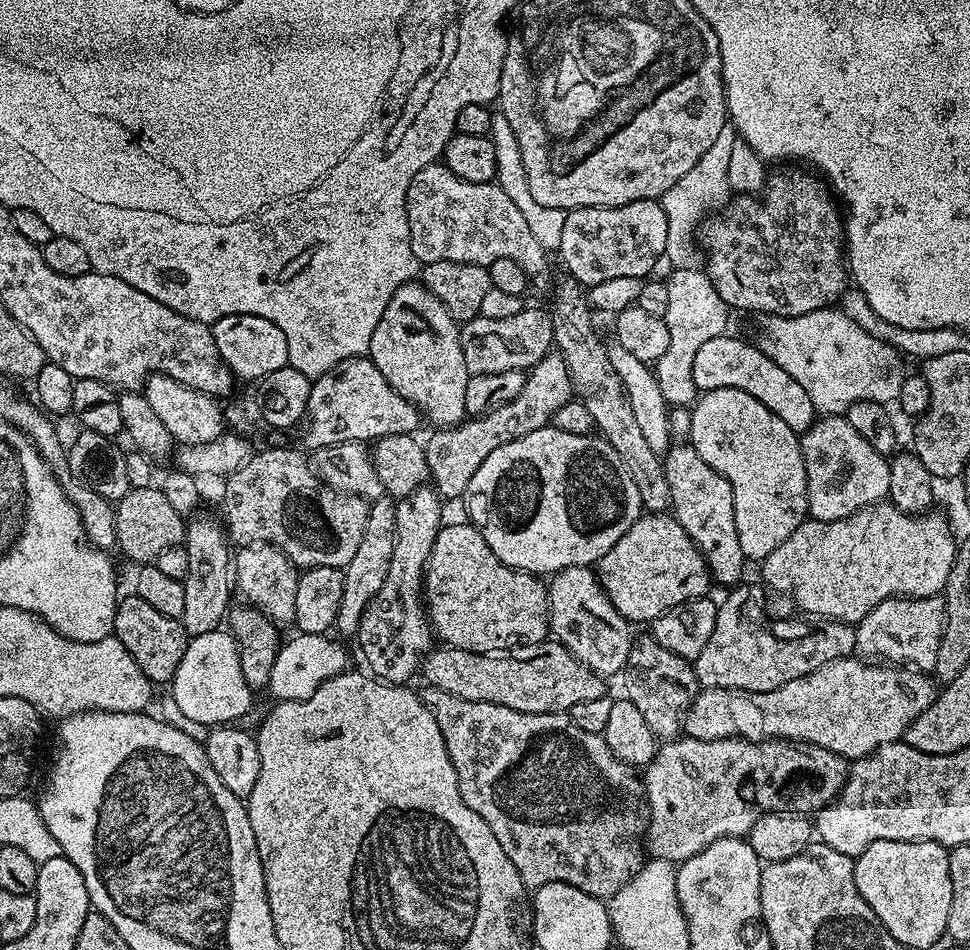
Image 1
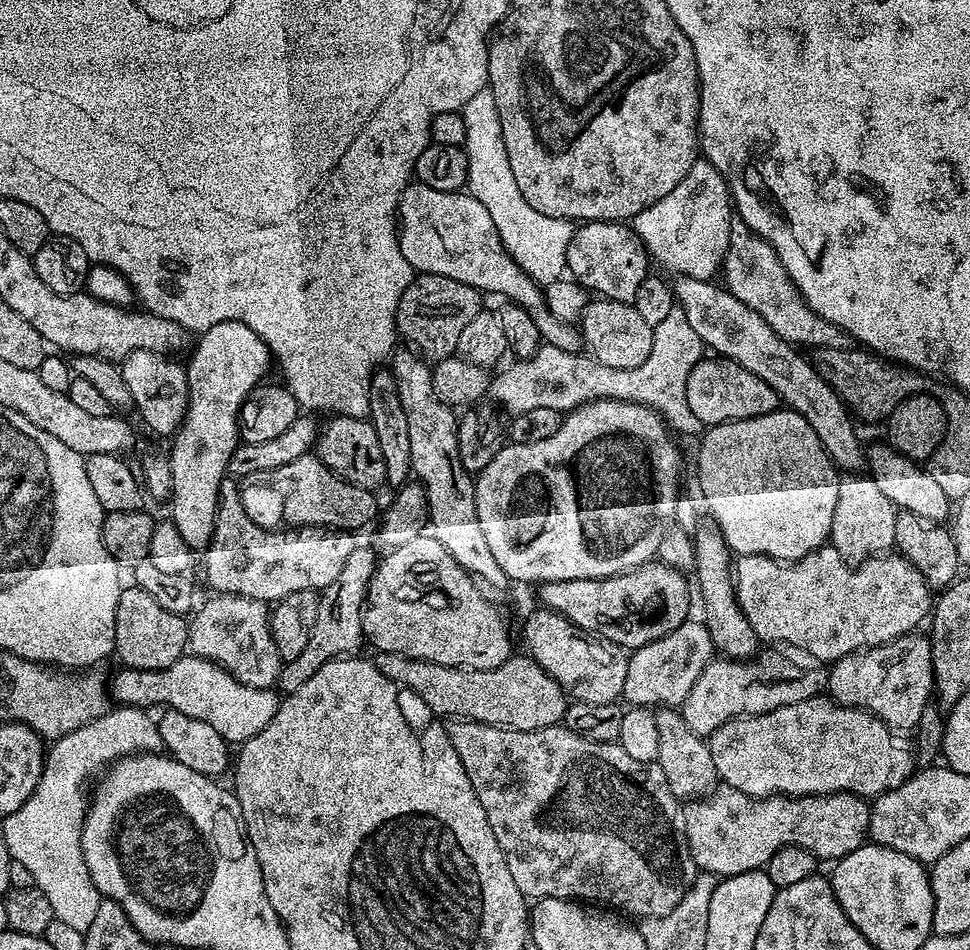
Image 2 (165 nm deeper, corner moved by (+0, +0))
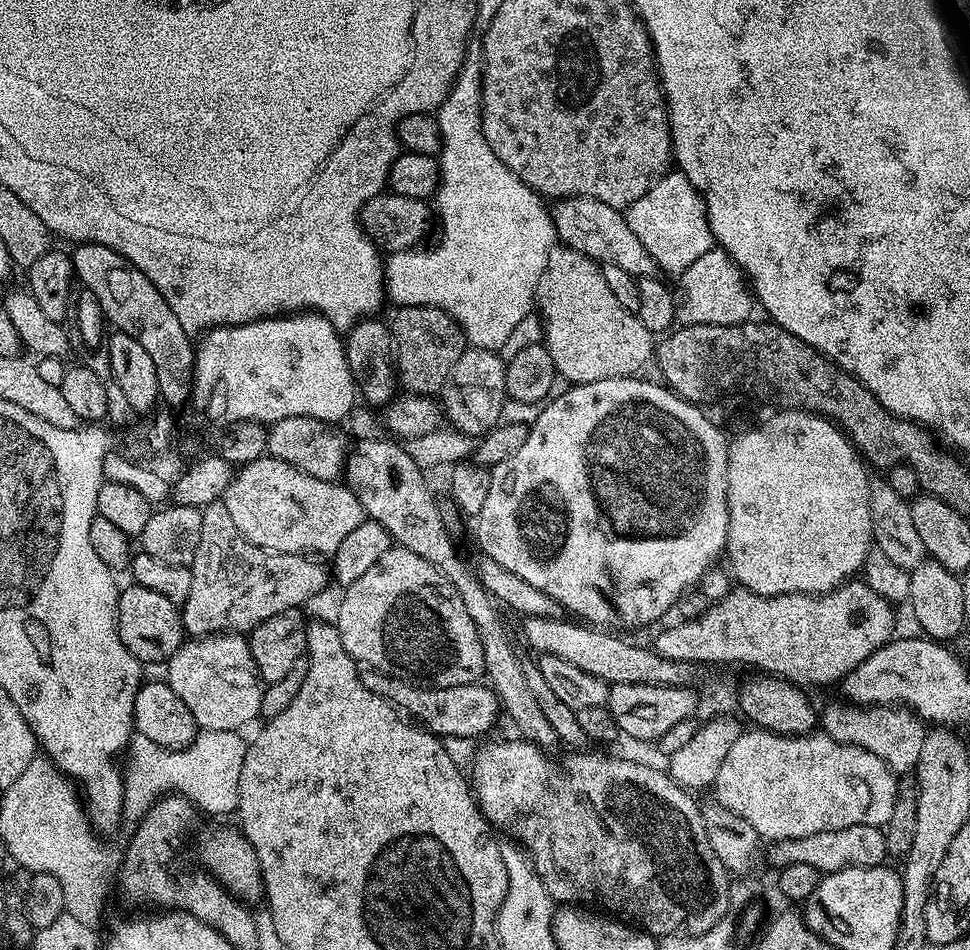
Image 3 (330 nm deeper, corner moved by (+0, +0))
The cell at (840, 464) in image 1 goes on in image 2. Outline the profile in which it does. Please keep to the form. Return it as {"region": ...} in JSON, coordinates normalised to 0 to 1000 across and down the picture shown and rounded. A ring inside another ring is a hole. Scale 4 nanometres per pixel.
{"region":[[[887,499],[871,500],[864,512],[864,533],[860,533],[857,576],[864,579],[866,588],[875,596],[890,594],[904,583],[914,582],[924,572],[922,554],[925,542],[924,532],[905,516],[905,512],[901,512],[899,504]]]}

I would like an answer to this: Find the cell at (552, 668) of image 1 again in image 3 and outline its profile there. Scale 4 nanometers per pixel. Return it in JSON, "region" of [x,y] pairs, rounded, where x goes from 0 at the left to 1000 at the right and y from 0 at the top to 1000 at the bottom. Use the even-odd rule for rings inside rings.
{"region":[[[375,703],[371,708],[371,717],[373,722],[377,722],[377,726],[390,731],[395,737],[411,746],[418,755],[436,764],[446,775],[455,777],[471,775],[477,779],[487,779],[492,777],[491,775],[499,775],[506,768],[511,753],[516,753],[518,749],[511,727],[499,718],[480,722],[440,724],[434,720],[425,720],[421,716],[408,716],[402,709],[385,703]]]}

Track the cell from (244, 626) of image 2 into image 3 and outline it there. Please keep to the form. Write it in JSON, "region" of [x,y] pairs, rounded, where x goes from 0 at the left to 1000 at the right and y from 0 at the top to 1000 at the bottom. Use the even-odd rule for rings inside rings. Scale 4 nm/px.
{"region":[[[224,667],[191,673],[186,683],[171,696],[172,703],[171,719],[179,726],[179,731],[184,731],[184,735],[188,735],[188,739],[192,739],[192,747],[200,752],[203,767],[242,771],[251,767],[251,762],[268,754],[270,717],[264,707],[259,677],[251,668]]]}

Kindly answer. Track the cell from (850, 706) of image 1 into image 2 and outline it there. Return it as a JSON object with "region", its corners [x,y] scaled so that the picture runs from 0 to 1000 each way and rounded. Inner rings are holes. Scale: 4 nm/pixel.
{"region":[[[846,731],[839,735],[831,735],[819,743],[806,743],[797,749],[791,749],[785,754],[765,754],[762,758],[754,758],[735,768],[733,775],[729,776],[730,788],[736,798],[738,816],[749,828],[757,832],[765,832],[765,836],[787,840],[790,838],[811,838],[820,840],[823,838],[855,838],[857,834],[878,834],[888,840],[902,840],[920,829],[925,829],[931,821],[935,821],[942,812],[942,783],[935,774],[921,768],[914,762],[900,754],[898,749],[892,749],[890,745],[873,745],[871,741],[863,741],[861,737],[853,732]]]}

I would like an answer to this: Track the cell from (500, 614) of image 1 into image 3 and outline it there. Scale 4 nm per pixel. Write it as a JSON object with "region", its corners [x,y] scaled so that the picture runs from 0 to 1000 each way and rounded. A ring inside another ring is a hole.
{"region":[[[405,575],[377,600],[377,604],[358,617],[344,656],[353,672],[353,680],[357,680],[368,700],[440,724],[480,722],[492,719],[499,712],[497,676],[493,663],[489,663],[489,651],[480,646],[480,638],[476,638],[476,629],[472,629],[466,615],[447,600],[439,587],[431,587],[431,583],[423,579]]]}

